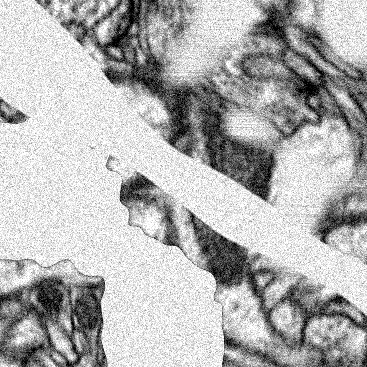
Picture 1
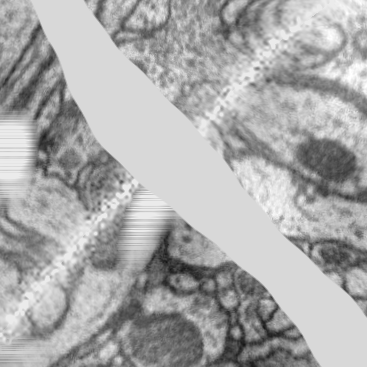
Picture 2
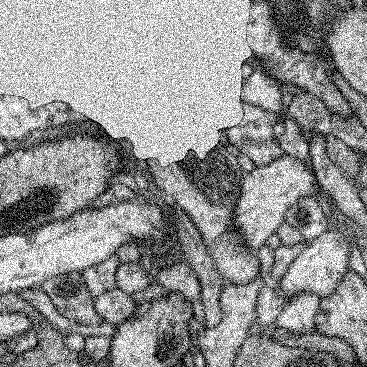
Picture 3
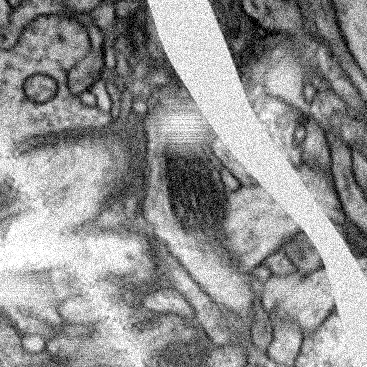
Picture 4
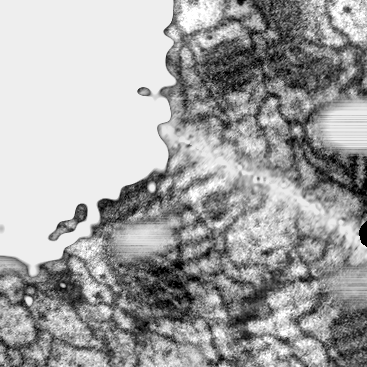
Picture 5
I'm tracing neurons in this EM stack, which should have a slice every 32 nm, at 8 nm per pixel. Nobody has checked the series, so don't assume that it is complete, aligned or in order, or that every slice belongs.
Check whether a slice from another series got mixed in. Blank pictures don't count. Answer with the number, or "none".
5

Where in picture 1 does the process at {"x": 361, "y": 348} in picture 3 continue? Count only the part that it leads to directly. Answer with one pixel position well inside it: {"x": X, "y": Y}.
{"x": 339, "y": 339}

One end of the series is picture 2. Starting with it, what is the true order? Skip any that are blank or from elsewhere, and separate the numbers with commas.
2, 1, 4, 3

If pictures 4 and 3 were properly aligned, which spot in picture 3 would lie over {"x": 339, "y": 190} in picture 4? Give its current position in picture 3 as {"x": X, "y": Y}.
{"x": 315, "y": 169}

